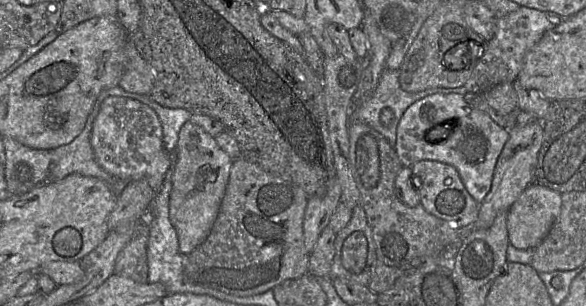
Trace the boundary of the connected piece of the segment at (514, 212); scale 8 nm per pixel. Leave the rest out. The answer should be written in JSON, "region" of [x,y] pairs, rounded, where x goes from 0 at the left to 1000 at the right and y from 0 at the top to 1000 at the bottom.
{"region":[[[908,598],[865,693],[869,791],[884,814],[911,814],[957,696],[959,634]]]}

